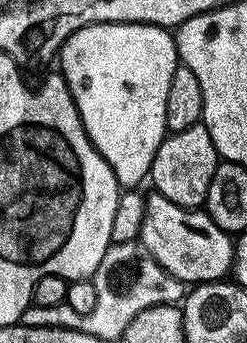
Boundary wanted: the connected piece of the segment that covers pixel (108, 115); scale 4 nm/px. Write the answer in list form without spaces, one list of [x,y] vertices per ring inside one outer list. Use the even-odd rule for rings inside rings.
[[[122,23],[121,25],[91,25],[90,27],[82,27],[78,31],[74,31],[74,35],[70,35],[70,39],[66,39],[66,43],[58,54],[59,61],[59,72],[63,73],[64,82],[68,85],[70,95],[78,107],[78,115],[82,119],[86,135],[92,140],[92,145],[102,155],[102,159],[106,159],[106,163],[110,163],[118,183],[121,187],[140,187],[143,181],[145,184],[152,172],[154,155],[158,155],[158,147],[163,143],[168,133],[166,95],[170,92],[170,79],[173,77],[178,64],[175,36],[169,30],[163,29],[161,25],[131,25],[130,23]]]

